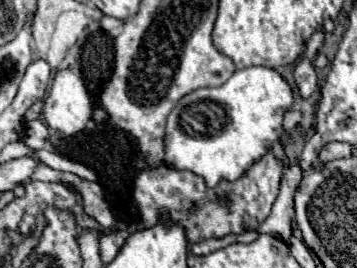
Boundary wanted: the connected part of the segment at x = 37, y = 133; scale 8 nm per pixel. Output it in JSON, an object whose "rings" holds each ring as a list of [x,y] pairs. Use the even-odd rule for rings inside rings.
{"rings":[[[32,120],[26,124],[26,130],[24,130],[24,136],[22,136],[22,142],[32,148],[32,150],[42,150],[44,144],[48,140],[48,128],[46,124],[42,124],[40,120]]]}

